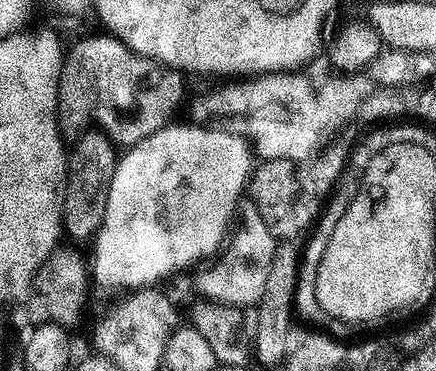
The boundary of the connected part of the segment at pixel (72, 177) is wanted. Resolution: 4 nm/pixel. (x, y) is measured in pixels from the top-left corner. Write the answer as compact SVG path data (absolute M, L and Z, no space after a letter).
M100 128L85 130L73 146L68 147L65 163L65 199L61 205L61 221L66 235L73 238L92 239L103 224L104 209L107 206L108 189L115 175L119 159L118 147L109 139L109 135Z

